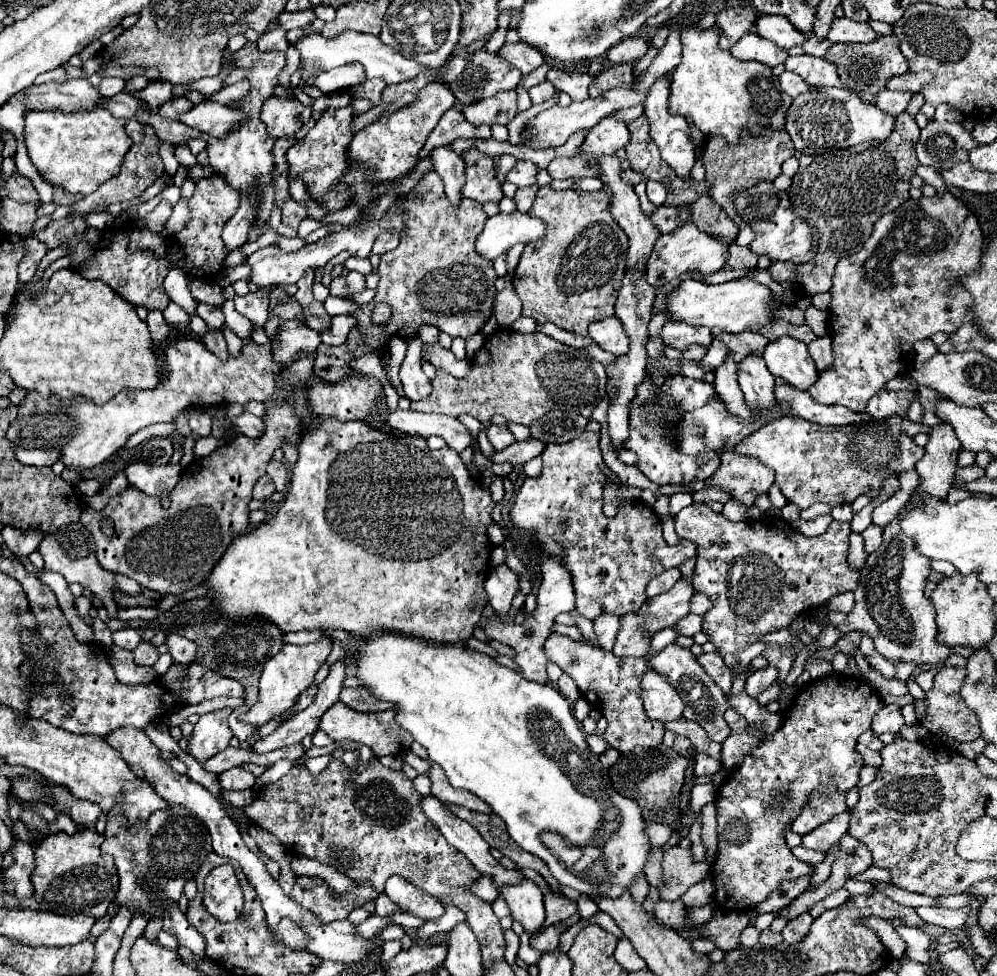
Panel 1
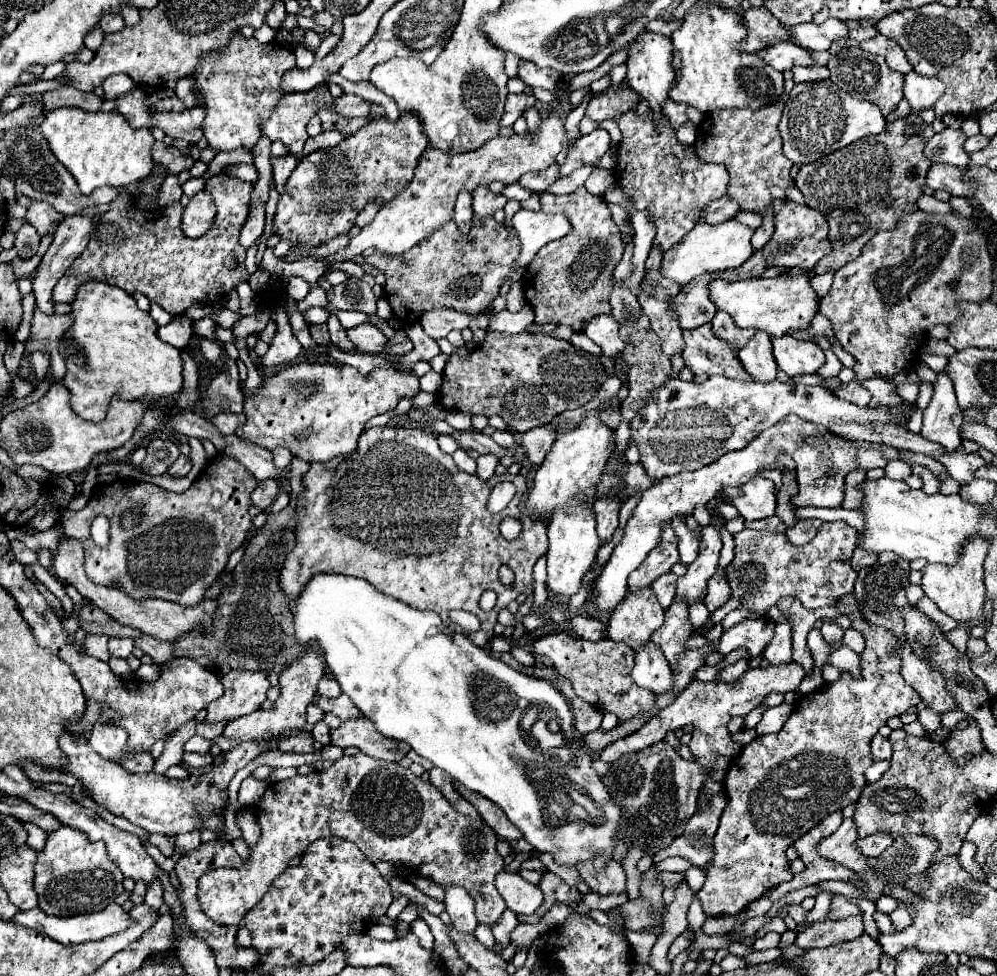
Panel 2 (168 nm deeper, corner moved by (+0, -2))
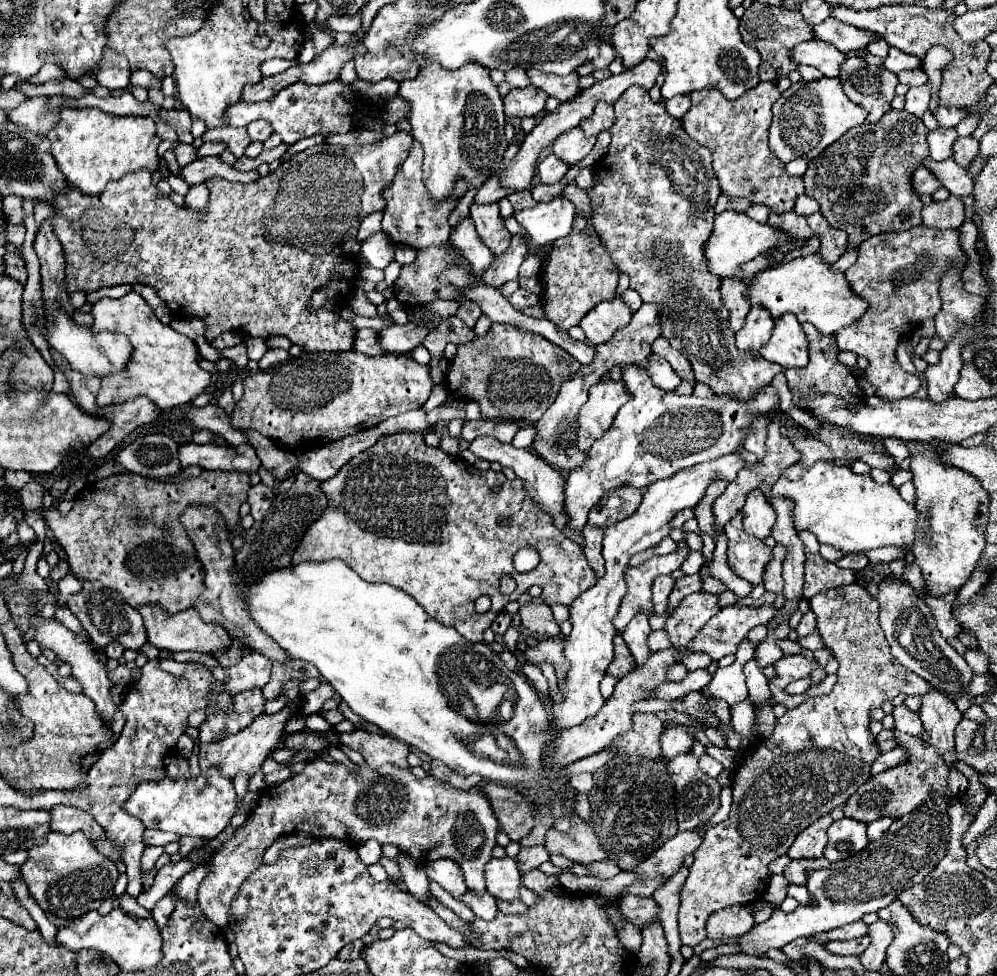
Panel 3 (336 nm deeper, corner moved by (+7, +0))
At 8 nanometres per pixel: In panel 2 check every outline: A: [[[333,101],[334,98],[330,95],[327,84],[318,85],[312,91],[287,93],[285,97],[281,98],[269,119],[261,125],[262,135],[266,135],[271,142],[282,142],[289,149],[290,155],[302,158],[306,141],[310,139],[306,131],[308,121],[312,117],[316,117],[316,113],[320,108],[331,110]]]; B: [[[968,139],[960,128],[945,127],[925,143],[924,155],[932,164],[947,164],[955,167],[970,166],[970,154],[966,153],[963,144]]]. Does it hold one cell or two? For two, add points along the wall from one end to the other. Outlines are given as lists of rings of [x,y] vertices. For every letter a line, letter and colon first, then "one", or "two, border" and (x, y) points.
A: one
B: one

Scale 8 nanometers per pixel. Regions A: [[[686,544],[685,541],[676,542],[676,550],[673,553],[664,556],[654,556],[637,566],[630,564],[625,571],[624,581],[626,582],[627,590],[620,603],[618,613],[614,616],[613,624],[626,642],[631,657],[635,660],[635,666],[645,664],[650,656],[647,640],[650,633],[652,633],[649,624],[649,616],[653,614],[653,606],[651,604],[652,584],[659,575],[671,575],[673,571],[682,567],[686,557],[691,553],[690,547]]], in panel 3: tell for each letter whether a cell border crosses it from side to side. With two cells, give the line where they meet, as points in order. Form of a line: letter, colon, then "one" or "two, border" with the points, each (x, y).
A: two, border (650, 614), (644, 611), (639, 612), (619, 632)

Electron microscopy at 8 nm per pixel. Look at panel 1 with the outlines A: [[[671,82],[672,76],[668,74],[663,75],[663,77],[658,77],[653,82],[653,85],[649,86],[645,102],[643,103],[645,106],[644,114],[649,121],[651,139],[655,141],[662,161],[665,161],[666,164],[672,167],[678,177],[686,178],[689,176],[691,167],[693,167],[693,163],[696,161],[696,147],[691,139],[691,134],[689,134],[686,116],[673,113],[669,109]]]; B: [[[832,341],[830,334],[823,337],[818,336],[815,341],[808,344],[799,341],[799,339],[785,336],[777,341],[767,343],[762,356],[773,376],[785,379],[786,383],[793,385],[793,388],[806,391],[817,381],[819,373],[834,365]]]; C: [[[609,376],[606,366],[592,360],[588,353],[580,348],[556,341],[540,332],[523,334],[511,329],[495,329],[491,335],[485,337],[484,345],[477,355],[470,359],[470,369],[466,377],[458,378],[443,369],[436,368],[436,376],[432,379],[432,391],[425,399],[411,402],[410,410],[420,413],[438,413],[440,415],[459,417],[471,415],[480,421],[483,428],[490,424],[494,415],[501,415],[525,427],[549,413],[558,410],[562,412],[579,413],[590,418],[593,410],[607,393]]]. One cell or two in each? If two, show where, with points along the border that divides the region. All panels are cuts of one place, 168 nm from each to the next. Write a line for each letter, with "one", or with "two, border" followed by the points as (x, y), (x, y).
A: one
B: two, border (807, 344), (808, 353), (818, 373)
C: one

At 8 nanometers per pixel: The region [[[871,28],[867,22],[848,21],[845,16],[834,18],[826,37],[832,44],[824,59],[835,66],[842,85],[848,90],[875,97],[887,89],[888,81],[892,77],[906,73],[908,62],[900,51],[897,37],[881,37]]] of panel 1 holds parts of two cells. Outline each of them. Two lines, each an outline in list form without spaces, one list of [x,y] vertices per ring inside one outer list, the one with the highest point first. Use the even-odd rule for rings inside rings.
[[[842,16],[834,18],[826,38],[832,43],[873,43],[880,40],[881,35],[871,28],[867,22],[852,22]]]
[[[892,35],[882,36],[880,40],[868,44],[832,43],[824,59],[835,66],[842,85],[848,90],[867,93],[872,97],[885,91],[892,77],[903,75],[908,70],[908,62],[900,51],[898,39]]]

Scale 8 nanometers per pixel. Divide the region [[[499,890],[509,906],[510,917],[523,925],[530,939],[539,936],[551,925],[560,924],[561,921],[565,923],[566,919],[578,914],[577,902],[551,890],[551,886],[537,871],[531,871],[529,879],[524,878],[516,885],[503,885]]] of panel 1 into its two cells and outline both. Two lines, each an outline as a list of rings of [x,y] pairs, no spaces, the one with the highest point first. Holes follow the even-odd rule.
[[[531,871],[529,880],[541,888],[544,896],[544,907],[546,909],[546,919],[543,922],[543,926],[532,933],[528,933],[530,939],[539,936],[539,934],[543,933],[551,925],[560,924],[561,921],[565,923],[566,919],[578,914],[577,902],[567,899],[563,894],[558,894],[551,890],[551,886],[537,871]]]
[[[524,878],[516,885],[506,884],[499,890],[509,906],[510,917],[520,922],[527,934],[543,926],[546,919],[544,896],[536,883]]]

